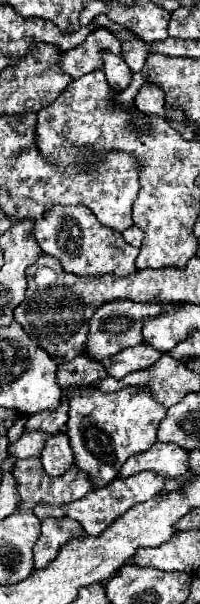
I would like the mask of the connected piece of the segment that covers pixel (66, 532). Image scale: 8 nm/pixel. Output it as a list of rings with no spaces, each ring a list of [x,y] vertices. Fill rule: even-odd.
[[[70,518],[44,520],[40,538],[34,544],[34,568],[44,568],[46,564],[50,564],[58,556],[60,544],[70,540],[74,534],[86,536],[84,528],[76,520],[70,520]]]

